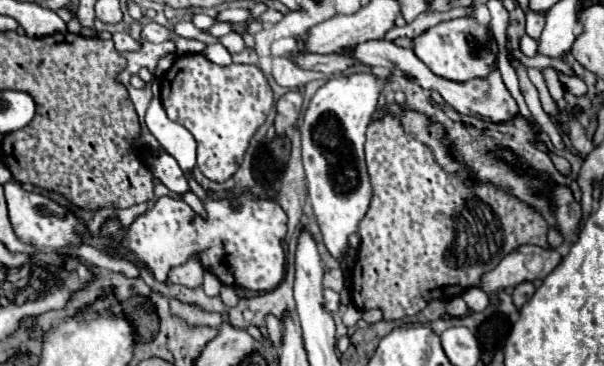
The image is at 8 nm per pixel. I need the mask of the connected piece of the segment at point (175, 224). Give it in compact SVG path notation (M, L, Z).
M198 183L190 184L190 188L203 202L207 218L199 216L181 198L175 200L161 196L149 212L135 216L127 230L117 216L107 218L101 224L99 234L111 240L105 254L143 264L159 282L167 280L171 268L195 258L225 286L241 286L251 292L273 290L285 274L285 252L281 240L287 234L287 214L283 208L273 200L255 198L251 192L211 198L211 194Z

